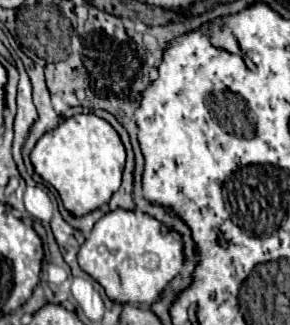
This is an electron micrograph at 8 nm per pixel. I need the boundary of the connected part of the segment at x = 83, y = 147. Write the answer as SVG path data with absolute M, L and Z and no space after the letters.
M75 114L67 120L63 120L55 130L43 134L43 138L39 138L39 142L35 144L33 152L31 152L31 162L35 166L35 172L49 182L61 196L65 208L73 214L73 216L85 216L101 206L105 206L113 192L119 190L121 186L121 174L123 174L123 166L125 166L125 146L119 138L119 134L115 132L115 128L95 116L95 114Z

